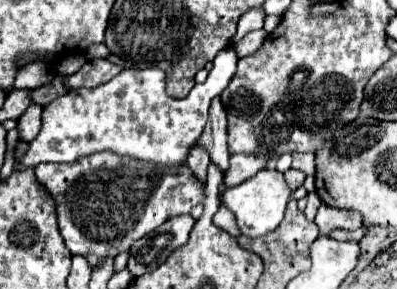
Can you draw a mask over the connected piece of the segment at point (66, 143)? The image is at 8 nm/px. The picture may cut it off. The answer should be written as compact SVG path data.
M232 47L220 51L213 60L208 79L202 85L194 85L188 97L172 99L164 89L164 73L158 69L122 69L108 83L86 89L70 89L52 103L44 105L42 129L30 143L22 163L26 167L42 161L72 163L80 157L110 151L118 157L132 157L148 161L178 173L186 165L186 155L202 135L208 119L208 107L214 95L220 95L232 75L236 73L238 57Z

